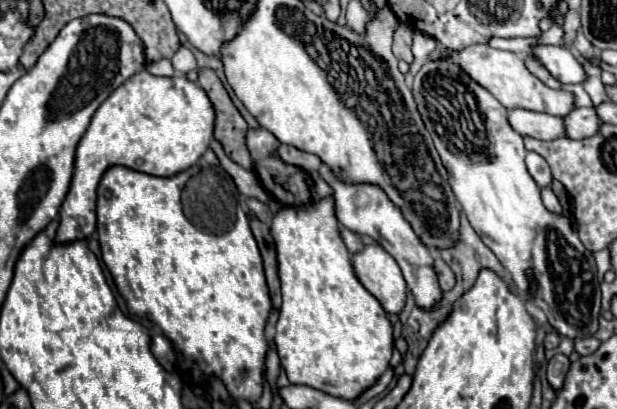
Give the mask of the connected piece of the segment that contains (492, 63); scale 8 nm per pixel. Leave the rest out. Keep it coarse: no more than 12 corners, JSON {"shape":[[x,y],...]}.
{"shape":[[512,51],[452,55],[506,109],[566,117],[574,95],[550,89]]}

